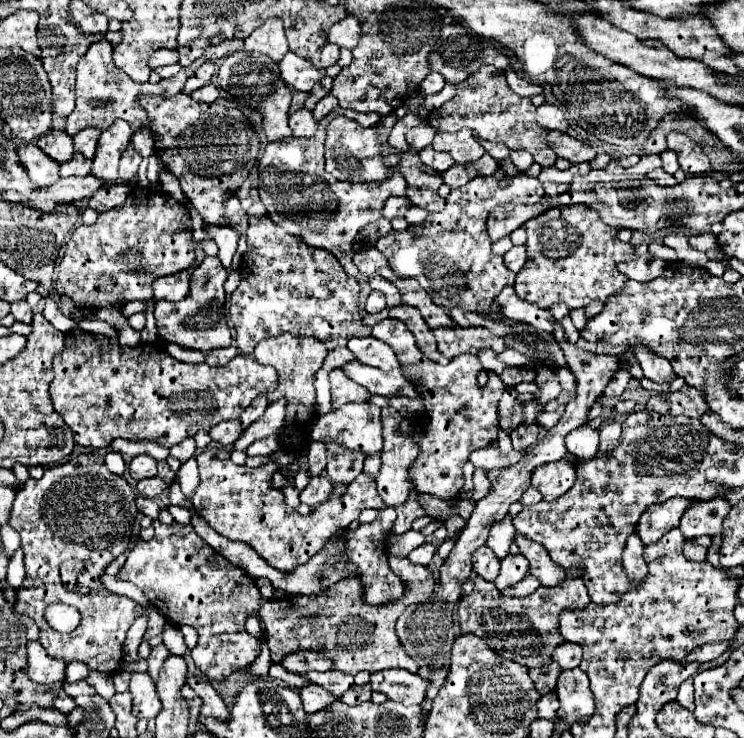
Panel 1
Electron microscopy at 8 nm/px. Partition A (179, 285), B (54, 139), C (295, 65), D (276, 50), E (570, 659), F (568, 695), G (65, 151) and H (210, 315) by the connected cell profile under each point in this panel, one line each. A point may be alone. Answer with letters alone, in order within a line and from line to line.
A
B G
C
D
E
F
H

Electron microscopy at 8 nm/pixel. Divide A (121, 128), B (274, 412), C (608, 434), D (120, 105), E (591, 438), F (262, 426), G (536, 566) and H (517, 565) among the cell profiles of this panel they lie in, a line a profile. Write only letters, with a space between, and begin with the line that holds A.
A
B F
C
D
E
G
H

